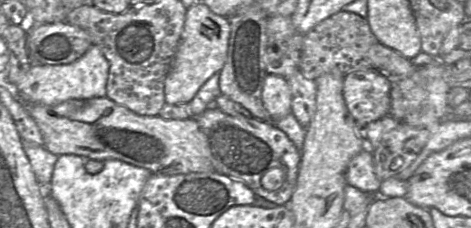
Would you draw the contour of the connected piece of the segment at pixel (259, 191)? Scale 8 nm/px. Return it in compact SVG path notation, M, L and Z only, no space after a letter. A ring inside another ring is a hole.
M209 107L194 118L207 139L210 158L216 172L245 184L256 196L277 206L290 201L297 185L301 155L281 129L272 122L242 115L229 115L217 107ZM274 168L280 168L285 172L285 180L279 189L269 191L261 185L261 178L265 172Z

